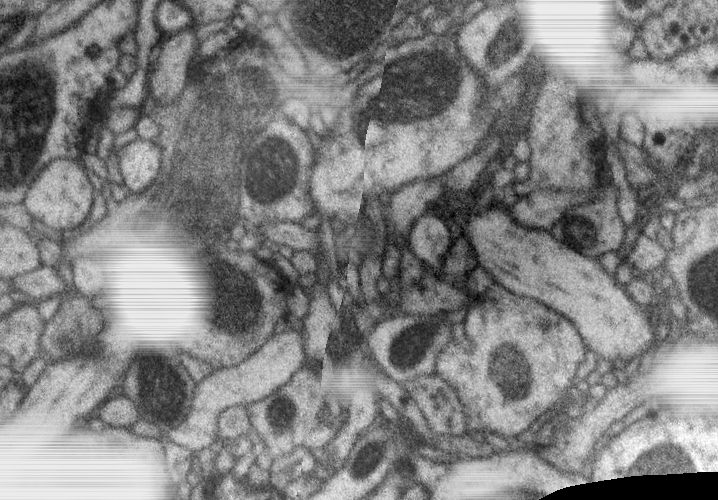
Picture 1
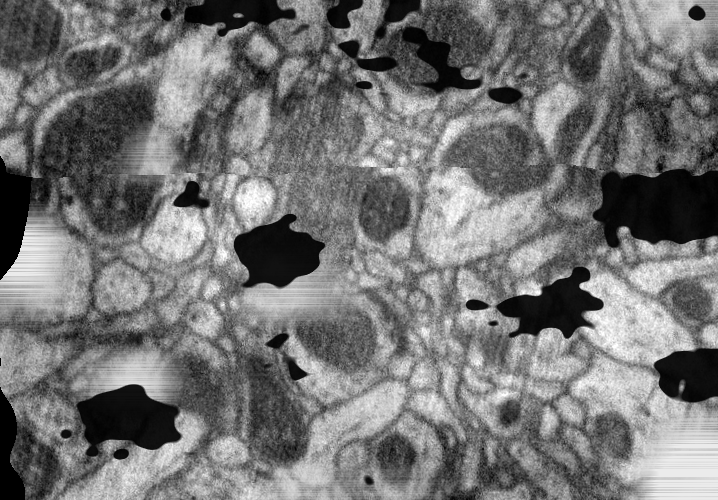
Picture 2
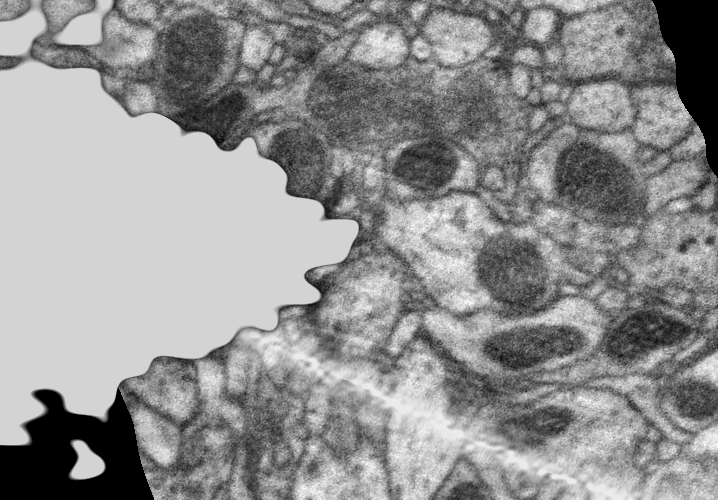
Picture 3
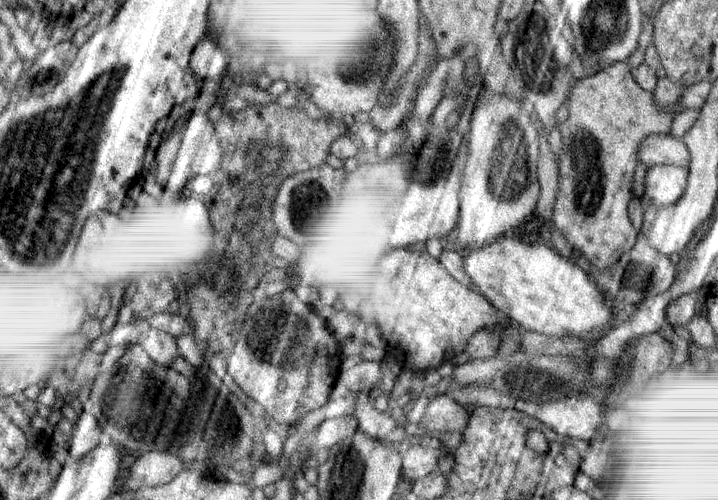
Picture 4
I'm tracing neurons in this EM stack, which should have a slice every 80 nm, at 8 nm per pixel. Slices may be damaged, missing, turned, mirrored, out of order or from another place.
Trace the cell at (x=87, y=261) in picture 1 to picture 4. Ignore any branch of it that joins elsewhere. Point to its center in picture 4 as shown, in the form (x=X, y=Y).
(x=164, y=348)

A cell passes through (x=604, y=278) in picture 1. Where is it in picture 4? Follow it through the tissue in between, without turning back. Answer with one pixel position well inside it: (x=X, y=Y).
(x=543, y=293)

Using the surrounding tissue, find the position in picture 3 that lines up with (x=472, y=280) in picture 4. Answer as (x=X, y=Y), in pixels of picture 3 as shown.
(x=403, y=341)

